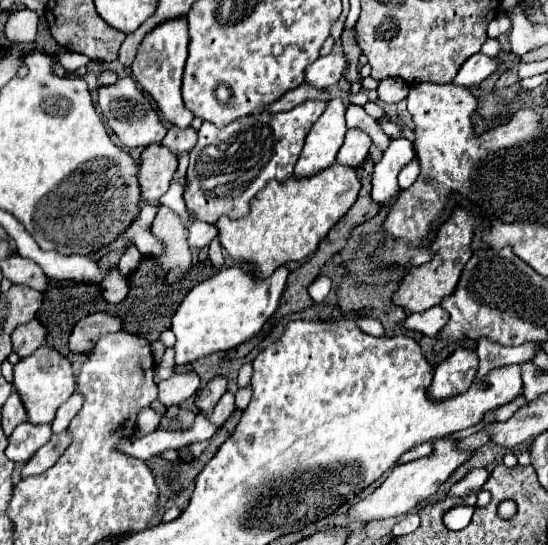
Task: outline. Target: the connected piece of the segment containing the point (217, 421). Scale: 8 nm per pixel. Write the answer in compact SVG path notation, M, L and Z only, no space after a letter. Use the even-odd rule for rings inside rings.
M225 393L225 395L217 401L213 413L205 415L205 419L207 419L209 423L213 423L213 425L223 425L233 411L235 411L235 397L233 397L233 393Z

